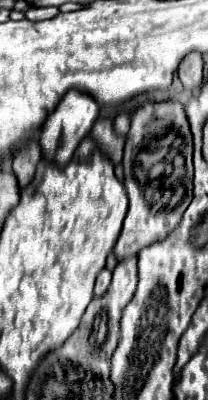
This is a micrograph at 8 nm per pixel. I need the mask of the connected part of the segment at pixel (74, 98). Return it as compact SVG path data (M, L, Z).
M74 89L68 91L40 131L42 157L48 159L50 163L56 163L56 167L66 167L68 161L72 159L78 143L90 133L96 117L98 117L98 103L90 95L74 91Z

